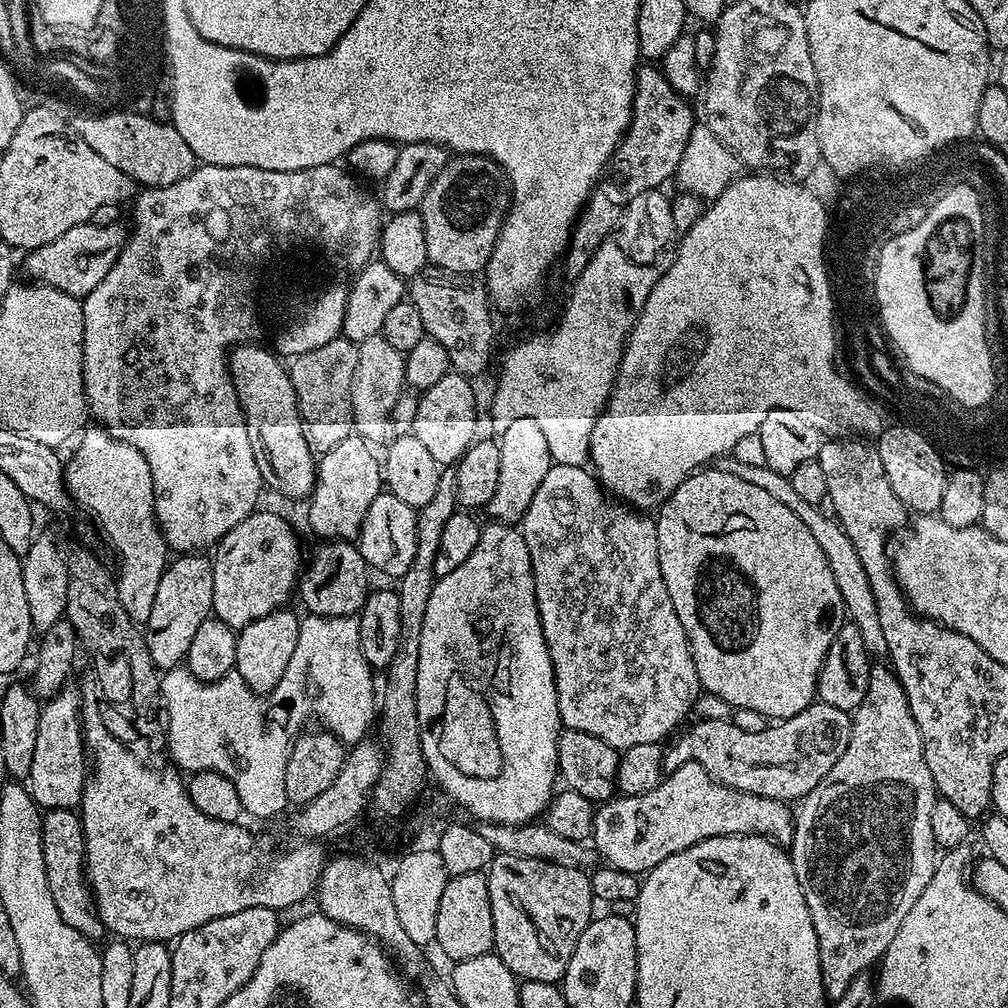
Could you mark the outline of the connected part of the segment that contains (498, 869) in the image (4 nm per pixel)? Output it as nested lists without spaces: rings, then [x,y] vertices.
[[[497,853],[486,872],[494,918],[493,951],[517,979],[559,983],[596,907],[591,877],[580,868]]]

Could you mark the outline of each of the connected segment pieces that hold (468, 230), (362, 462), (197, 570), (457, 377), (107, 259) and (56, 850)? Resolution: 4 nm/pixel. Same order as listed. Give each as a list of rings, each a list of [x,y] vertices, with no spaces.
[[[453,155],[426,190],[418,209],[422,230],[426,230],[429,265],[463,276],[483,273],[498,242],[509,203],[510,185],[499,162],[488,156]]]
[[[353,434],[342,438],[334,450],[323,453],[319,457],[316,466],[316,485],[312,488],[312,494],[307,501],[308,504],[308,524],[312,527],[312,532],[321,541],[342,540],[352,542],[359,537],[360,527],[366,518],[366,510],[370,510],[370,502],[378,498],[382,491],[382,460],[371,443],[359,434]]]
[[[204,554],[177,555],[165,568],[162,582],[158,582],[154,610],[151,611],[144,632],[144,641],[157,669],[178,668],[187,661],[190,642],[194,642],[198,626],[202,626],[202,622],[213,615],[213,602],[214,574],[211,559]]]
[[[449,370],[444,377],[434,386],[423,389],[420,401],[418,402],[418,415],[414,417],[410,432],[426,446],[426,451],[434,457],[434,462],[442,466],[455,465],[466,454],[466,450],[476,443],[478,433],[476,433],[476,392],[472,389],[473,381],[469,377],[461,376],[458,372]]]
[[[91,222],[74,226],[74,230],[66,230],[62,238],[54,238],[46,246],[38,246],[27,253],[24,268],[33,281],[48,284],[51,288],[62,290],[66,294],[83,298],[110,274],[110,266],[118,262],[118,254],[122,254],[126,228],[123,223],[110,226],[98,226]]]
[[[50,808],[43,813],[40,825],[42,826],[42,858],[46,858],[46,882],[50,885],[50,898],[54,898],[54,906],[58,906],[58,914],[62,914],[62,922],[78,930],[78,934],[82,934],[88,940],[99,941],[99,936],[105,935],[106,929],[96,912],[94,893],[88,885],[88,874],[84,867],[86,842],[79,815],[71,808]]]

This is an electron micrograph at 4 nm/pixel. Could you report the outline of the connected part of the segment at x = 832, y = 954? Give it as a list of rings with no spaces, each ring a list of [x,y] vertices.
[[[878,662],[872,664],[870,686],[866,690],[866,698],[862,698],[862,702],[856,707],[852,716],[852,733],[848,739],[848,749],[842,754],[842,758],[838,758],[838,762],[834,764],[834,770],[830,770],[830,774],[826,774],[826,778],[822,778],[822,782],[818,786],[814,786],[814,790],[810,790],[810,794],[806,794],[804,799],[799,801],[798,811],[794,816],[790,845],[792,865],[794,874],[798,878],[798,886],[806,898],[806,906],[810,906],[814,934],[818,934],[818,954],[820,955],[820,969],[824,975],[824,990],[827,999],[832,1002],[844,997],[846,988],[850,986],[850,982],[854,982],[854,978],[858,974],[869,971],[883,960],[884,951],[888,949],[890,942],[894,942],[894,934],[898,934],[900,927],[906,922],[906,914],[910,914],[914,902],[918,902],[918,898],[922,898],[922,890],[926,890],[926,886],[930,886],[938,859],[934,826],[930,818],[930,814],[934,810],[934,802],[938,799],[938,793],[934,778],[930,774],[930,766],[926,764],[924,739],[910,714],[908,699],[899,678],[887,663],[884,664],[878,664]]]

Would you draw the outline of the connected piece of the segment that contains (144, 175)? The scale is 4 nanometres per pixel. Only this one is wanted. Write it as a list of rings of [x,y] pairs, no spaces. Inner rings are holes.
[[[133,110],[104,112],[101,116],[80,116],[74,127],[81,138],[106,162],[118,166],[137,185],[144,188],[165,188],[186,178],[198,166],[198,161],[186,146],[175,125]]]

